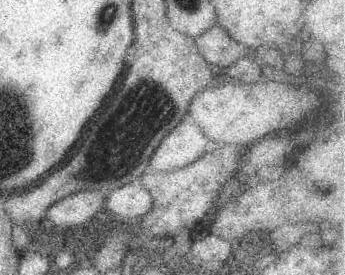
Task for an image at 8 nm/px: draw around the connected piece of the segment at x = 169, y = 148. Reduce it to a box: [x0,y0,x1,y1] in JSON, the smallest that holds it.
[149,118,209,172]

